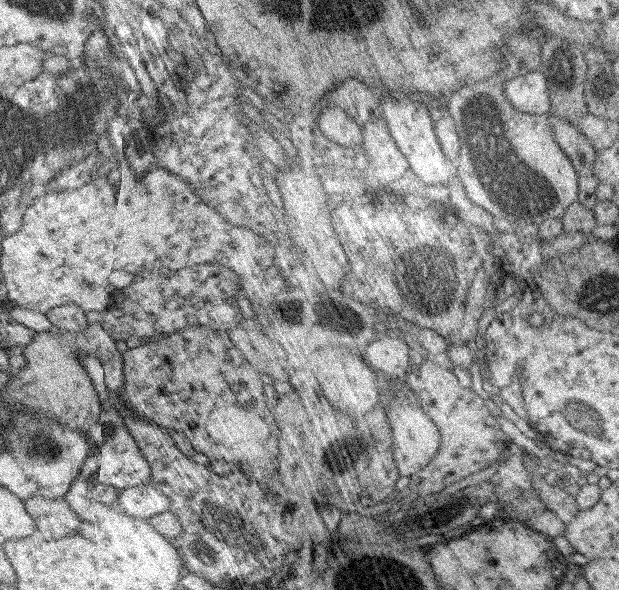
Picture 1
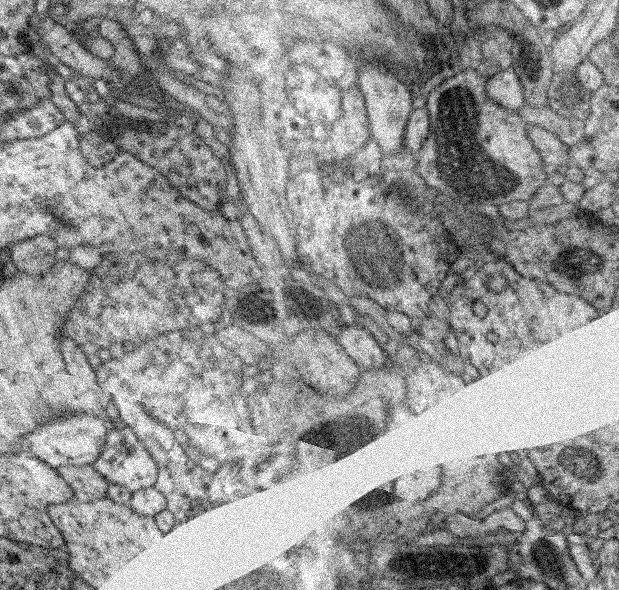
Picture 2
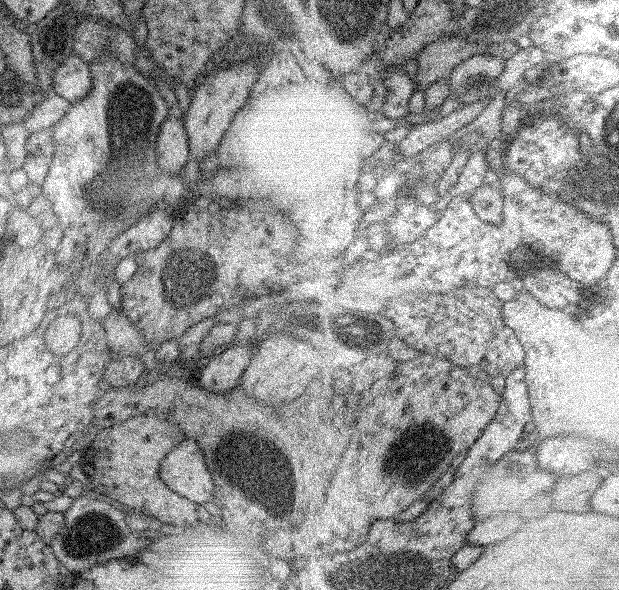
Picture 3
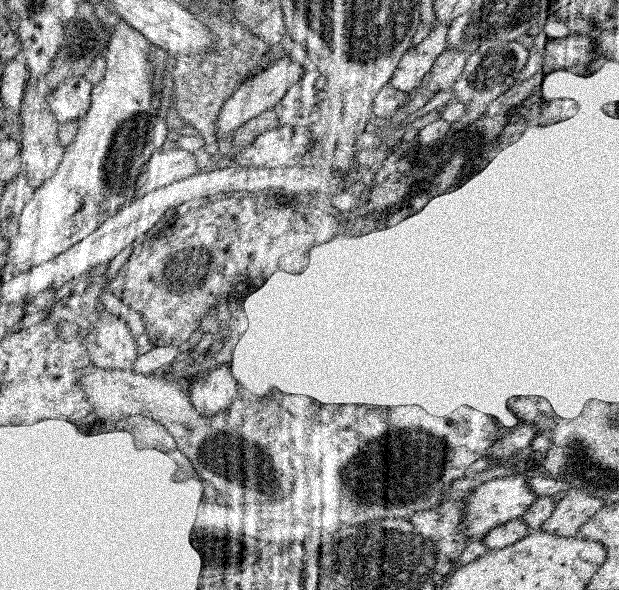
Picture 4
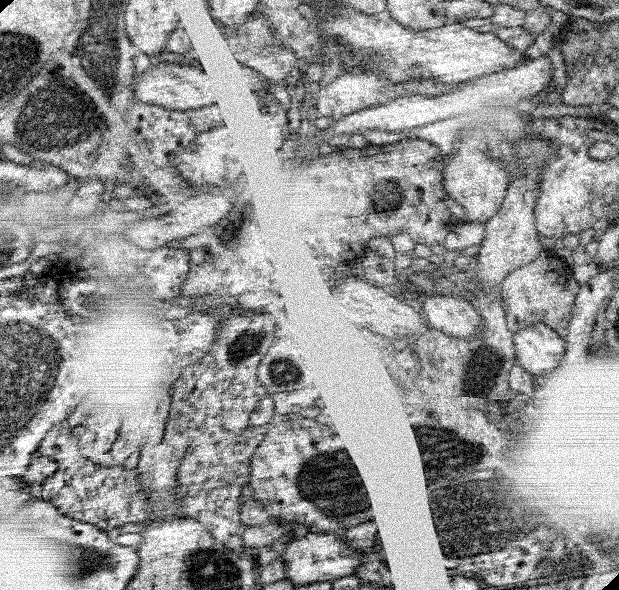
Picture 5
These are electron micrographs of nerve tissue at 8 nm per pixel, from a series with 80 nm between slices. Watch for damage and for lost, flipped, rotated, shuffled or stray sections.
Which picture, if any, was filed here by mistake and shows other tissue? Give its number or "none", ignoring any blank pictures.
none

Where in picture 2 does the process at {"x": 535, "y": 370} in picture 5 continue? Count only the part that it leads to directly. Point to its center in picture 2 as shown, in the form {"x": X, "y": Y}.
{"x": 420, "y": 477}

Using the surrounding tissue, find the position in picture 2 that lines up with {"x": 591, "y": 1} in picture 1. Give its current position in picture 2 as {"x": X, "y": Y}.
{"x": 557, "y": 8}

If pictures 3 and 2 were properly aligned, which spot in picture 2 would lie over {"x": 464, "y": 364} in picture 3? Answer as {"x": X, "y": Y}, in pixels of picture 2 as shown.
{"x": 141, "y": 343}

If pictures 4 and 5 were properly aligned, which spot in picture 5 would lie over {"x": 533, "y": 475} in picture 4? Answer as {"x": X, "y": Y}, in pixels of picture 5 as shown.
{"x": 257, "y": 565}

